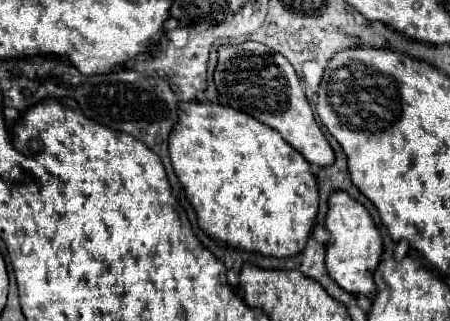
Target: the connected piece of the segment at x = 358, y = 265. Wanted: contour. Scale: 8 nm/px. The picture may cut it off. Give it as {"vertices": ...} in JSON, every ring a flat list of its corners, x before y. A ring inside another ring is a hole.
{"vertices":[[332,192,328,206,330,208,326,216,326,230,330,232,330,240,326,244,326,268,332,280,338,282,342,290,372,298,376,294,374,272,382,256,380,232,374,226,370,212,360,202,350,198,346,192]]}

